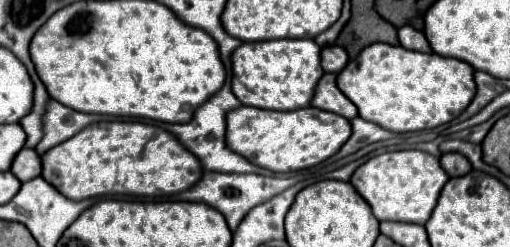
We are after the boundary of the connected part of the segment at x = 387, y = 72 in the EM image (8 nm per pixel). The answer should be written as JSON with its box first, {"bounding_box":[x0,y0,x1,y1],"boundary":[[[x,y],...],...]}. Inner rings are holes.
{"bounding_box":[337,43,473,133],"boundary":[[[373,43],[365,47],[357,59],[347,63],[347,67],[337,75],[337,85],[355,103],[359,117],[373,121],[393,133],[407,133],[433,129],[459,117],[473,99],[473,73],[473,67],[461,59],[449,59],[437,53],[407,51],[403,47],[393,47],[387,43]]]}

